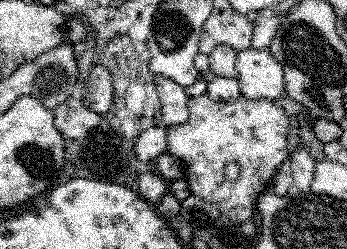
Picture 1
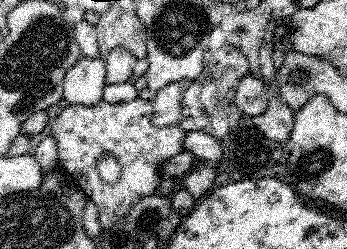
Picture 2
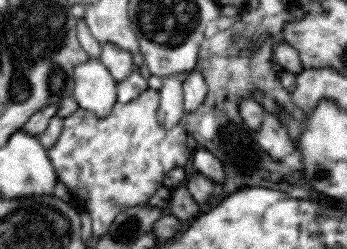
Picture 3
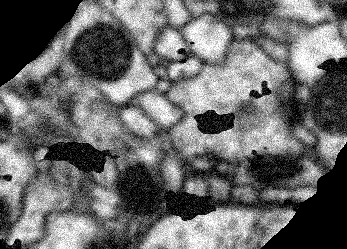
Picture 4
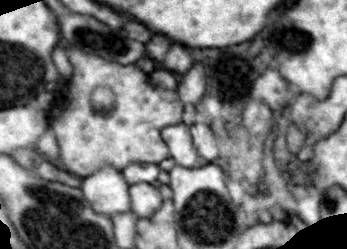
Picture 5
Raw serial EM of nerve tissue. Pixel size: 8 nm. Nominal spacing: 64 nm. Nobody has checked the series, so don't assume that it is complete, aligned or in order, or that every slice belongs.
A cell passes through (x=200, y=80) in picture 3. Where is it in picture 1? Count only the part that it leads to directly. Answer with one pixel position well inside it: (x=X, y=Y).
(x=152, y=104)

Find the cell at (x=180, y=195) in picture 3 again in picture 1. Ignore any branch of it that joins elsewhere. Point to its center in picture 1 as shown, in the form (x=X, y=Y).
(x=170, y=206)

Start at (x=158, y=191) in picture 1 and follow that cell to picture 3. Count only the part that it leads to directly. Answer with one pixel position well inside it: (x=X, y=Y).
(x=199, y=188)

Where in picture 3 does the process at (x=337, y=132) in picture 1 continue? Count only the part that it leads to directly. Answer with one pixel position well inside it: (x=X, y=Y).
(x=68, y=106)

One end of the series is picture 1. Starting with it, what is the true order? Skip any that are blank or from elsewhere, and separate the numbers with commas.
1, 2, 5, 4, 3

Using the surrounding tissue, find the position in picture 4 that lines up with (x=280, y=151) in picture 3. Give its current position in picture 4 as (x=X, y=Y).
(x=110, y=213)

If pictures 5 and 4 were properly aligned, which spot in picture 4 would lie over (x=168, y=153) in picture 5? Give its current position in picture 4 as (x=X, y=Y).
(x=166, y=96)

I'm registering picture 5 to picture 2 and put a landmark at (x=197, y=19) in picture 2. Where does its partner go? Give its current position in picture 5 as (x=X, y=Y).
(x=224, y=220)

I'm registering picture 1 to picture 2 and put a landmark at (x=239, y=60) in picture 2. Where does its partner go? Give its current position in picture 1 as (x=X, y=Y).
(x=111, y=59)

